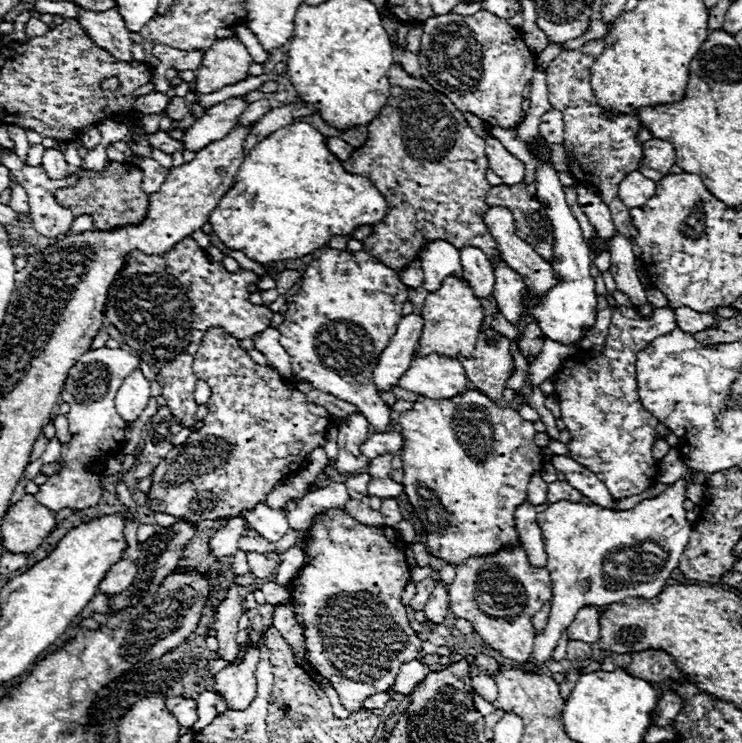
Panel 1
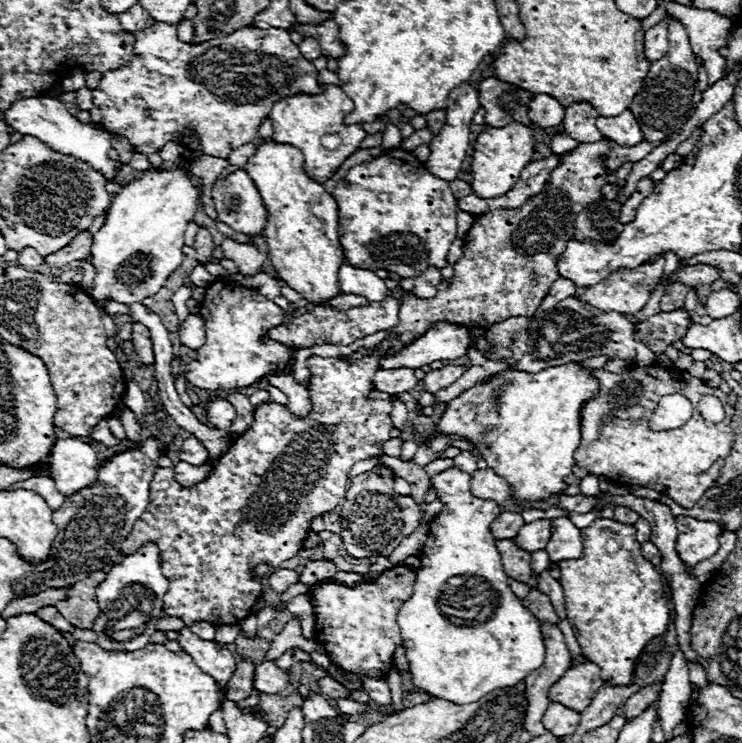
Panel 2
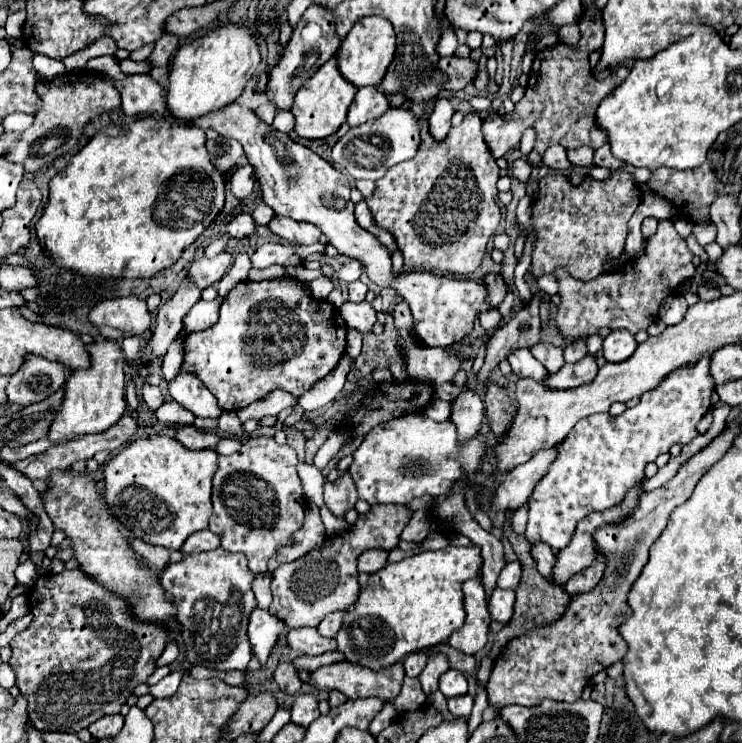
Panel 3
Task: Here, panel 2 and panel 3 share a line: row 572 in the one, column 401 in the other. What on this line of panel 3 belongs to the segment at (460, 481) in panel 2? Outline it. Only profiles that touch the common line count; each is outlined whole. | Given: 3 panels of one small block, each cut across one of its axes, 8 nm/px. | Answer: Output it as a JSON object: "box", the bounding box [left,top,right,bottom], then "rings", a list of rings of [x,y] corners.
{"box":[350,414,486,504],"rings":[[[408,414],[386,424],[374,426],[354,452],[354,462],[350,466],[350,476],[358,488],[358,496],[368,504],[408,504],[412,498],[420,498],[424,494],[442,496],[446,494],[460,478],[470,478],[480,470],[480,462],[486,456],[486,438],[476,434],[470,442],[460,442],[456,434],[454,422],[434,422],[422,414]]]}

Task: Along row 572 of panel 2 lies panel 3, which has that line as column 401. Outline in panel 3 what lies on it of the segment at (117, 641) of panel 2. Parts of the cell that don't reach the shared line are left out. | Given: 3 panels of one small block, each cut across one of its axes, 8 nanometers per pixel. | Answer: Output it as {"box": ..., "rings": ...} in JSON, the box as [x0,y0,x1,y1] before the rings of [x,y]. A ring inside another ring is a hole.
{"box":[332,108,420,180],"rings":[[[390,108],[390,110],[386,110],[386,114],[382,114],[374,122],[366,122],[366,124],[358,126],[358,128],[350,128],[348,134],[342,136],[334,144],[332,160],[334,160],[334,164],[338,168],[348,172],[356,180],[360,180],[360,178],[364,178],[364,180],[378,180],[394,164],[400,164],[404,160],[414,158],[418,146],[420,146],[418,118],[408,108]],[[370,136],[382,136],[386,140],[384,146],[370,144]]]}

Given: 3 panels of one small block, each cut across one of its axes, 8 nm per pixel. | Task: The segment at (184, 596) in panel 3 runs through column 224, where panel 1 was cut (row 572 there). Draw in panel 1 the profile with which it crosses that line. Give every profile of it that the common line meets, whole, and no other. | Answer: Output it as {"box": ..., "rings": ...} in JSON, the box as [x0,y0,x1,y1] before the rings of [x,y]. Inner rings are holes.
{"box":[526,478,694,672],"rings":[[[682,478],[662,490],[658,498],[644,500],[624,512],[614,512],[598,504],[562,500],[538,514],[554,598],[546,630],[536,636],[526,670],[536,672],[552,656],[560,632],[572,624],[582,606],[608,606],[628,596],[654,598],[666,588],[692,532],[692,524],[686,520],[688,512],[684,510],[686,486],[692,482],[694,478]],[[618,548],[622,552],[614,552]]]}

